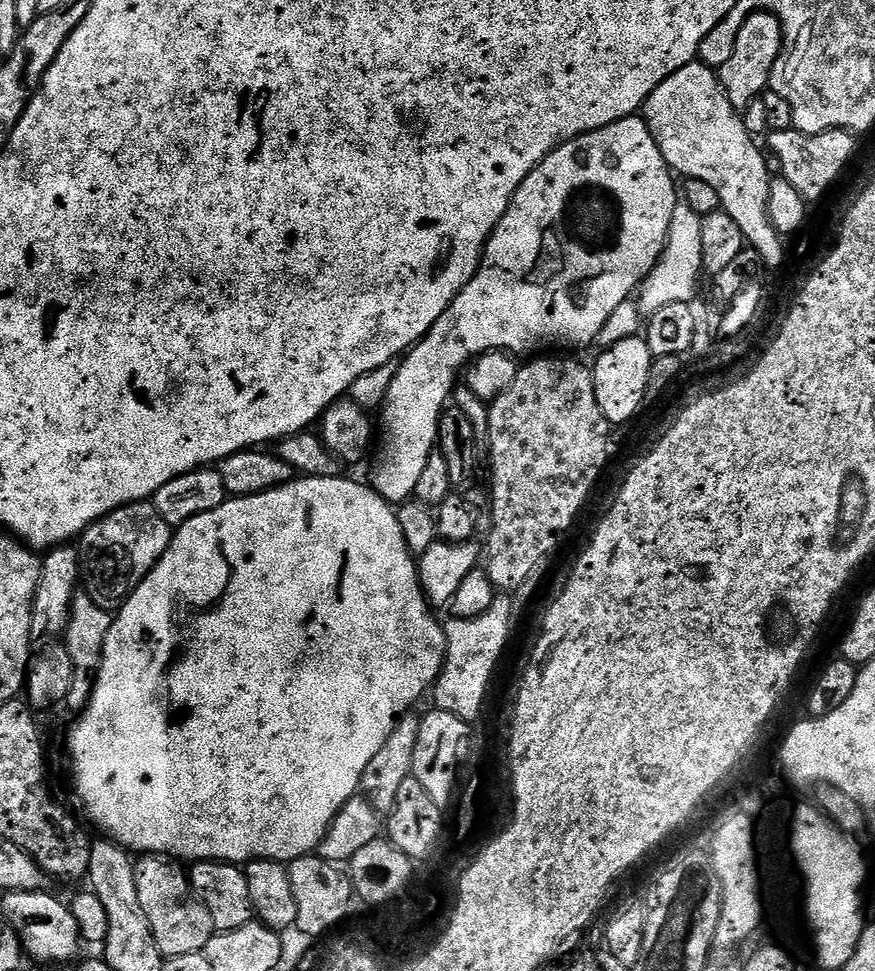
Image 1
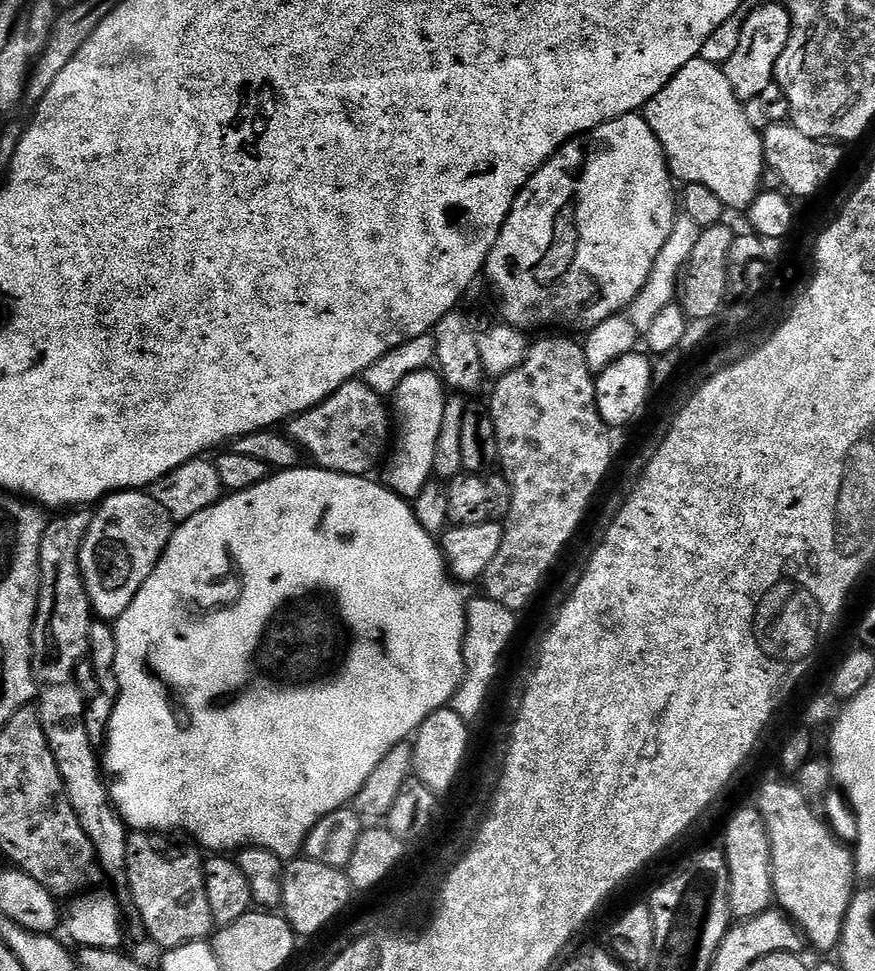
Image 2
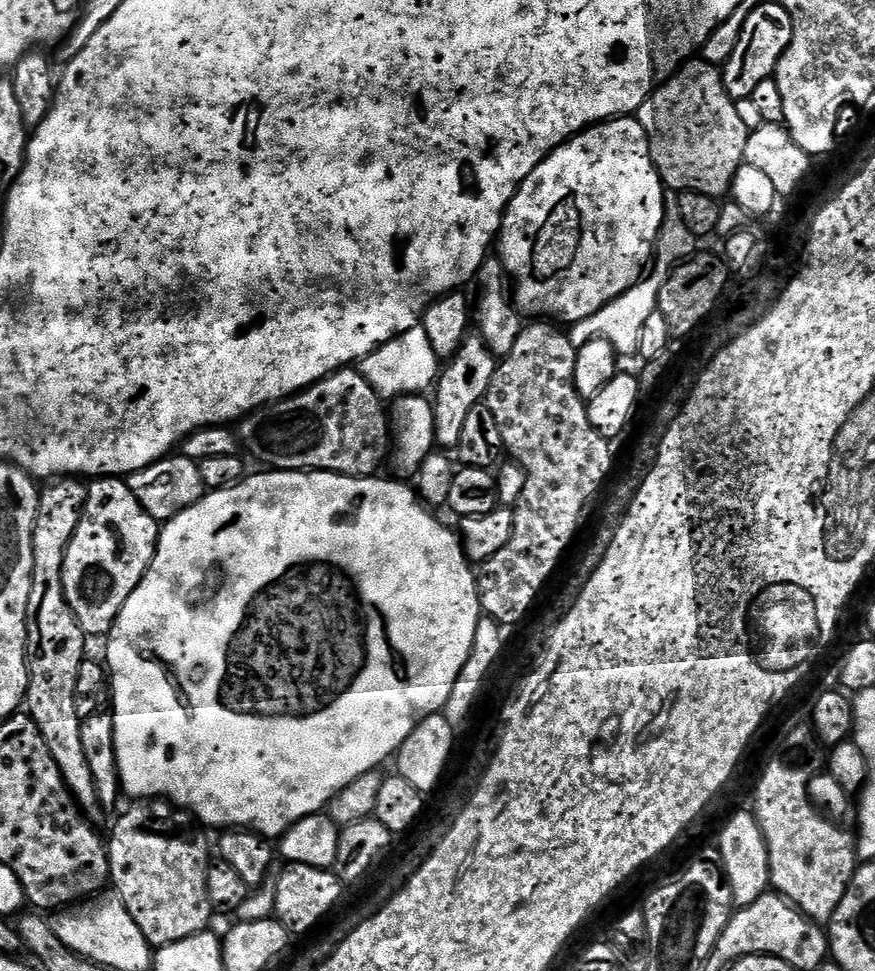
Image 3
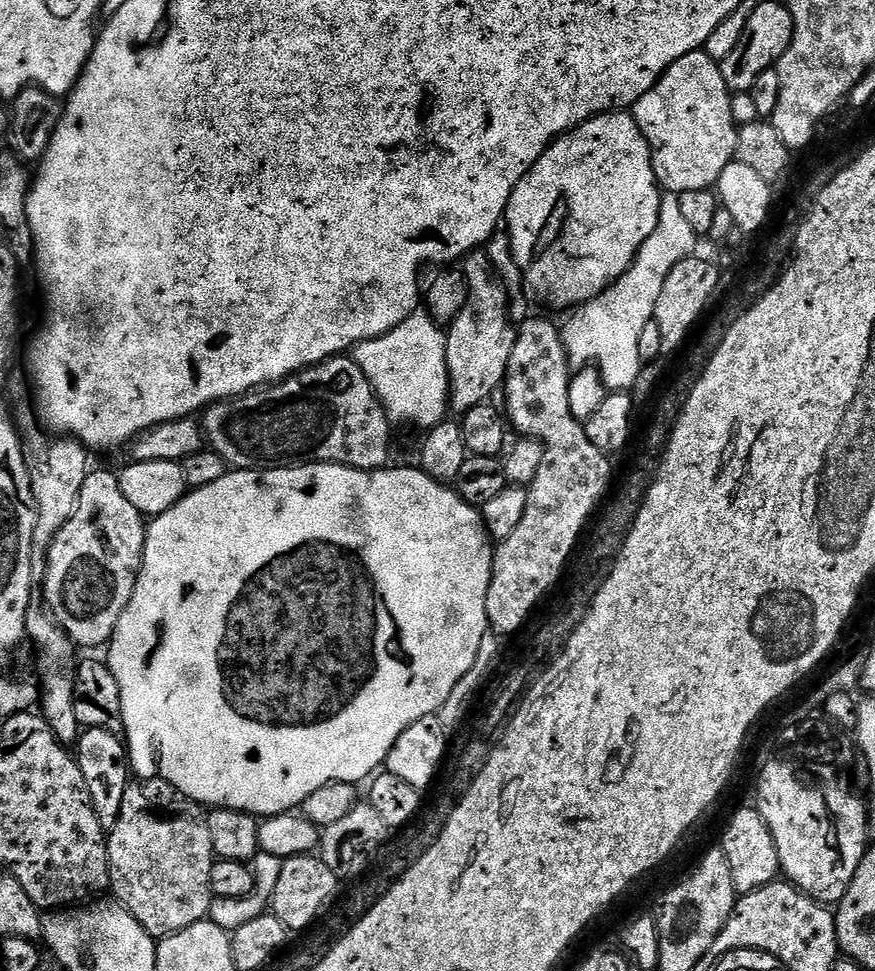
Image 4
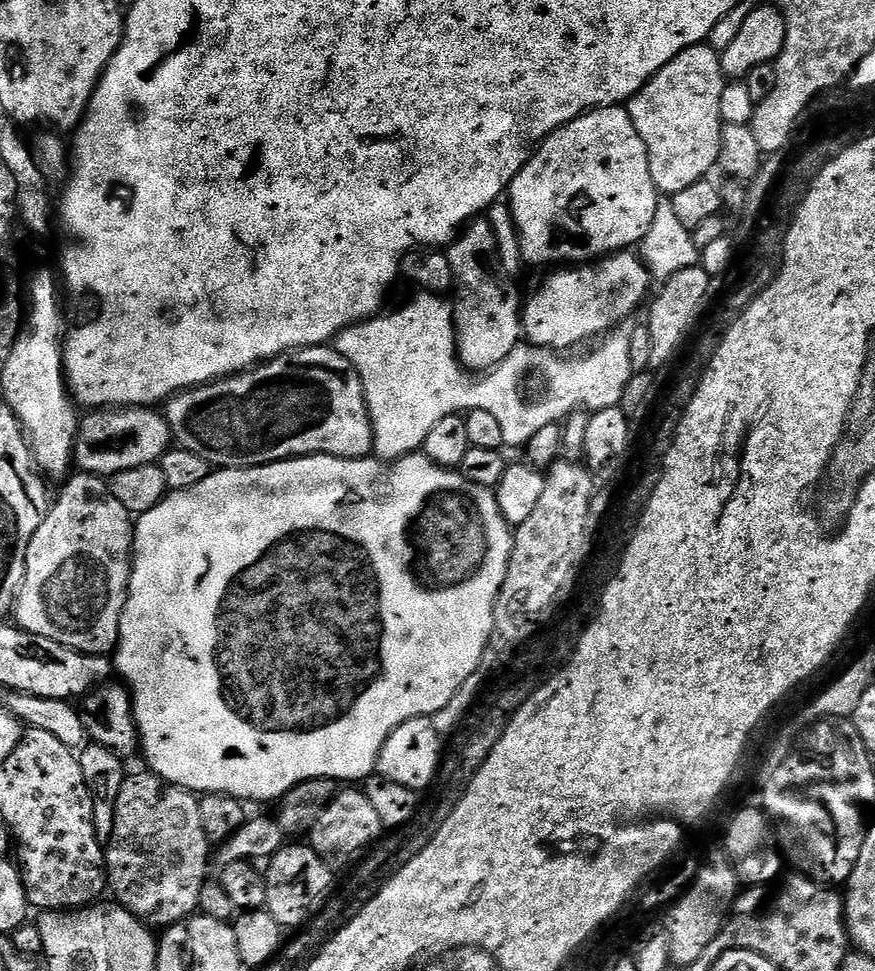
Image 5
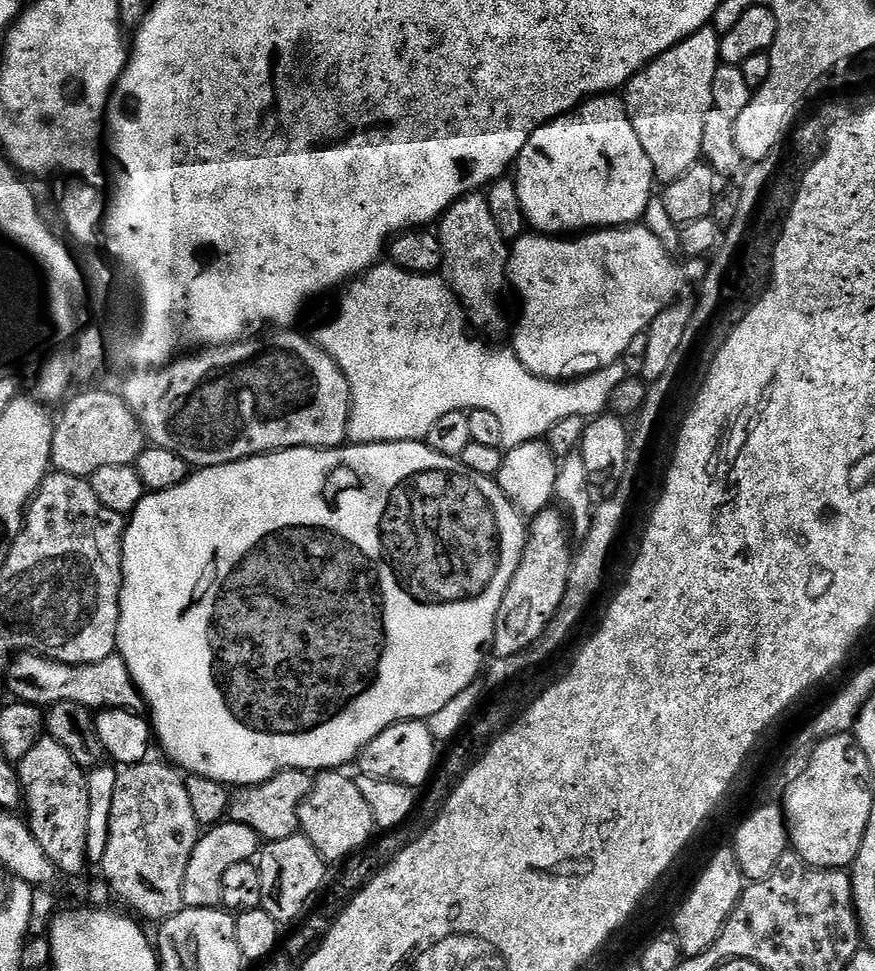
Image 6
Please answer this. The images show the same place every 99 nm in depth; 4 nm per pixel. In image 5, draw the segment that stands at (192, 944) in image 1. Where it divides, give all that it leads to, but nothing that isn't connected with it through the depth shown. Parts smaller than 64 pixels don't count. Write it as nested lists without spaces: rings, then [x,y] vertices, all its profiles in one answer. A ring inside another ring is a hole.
[[[151,770],[143,771],[136,772],[133,776],[132,773],[125,775],[122,782],[122,790],[118,793],[117,808],[114,810],[113,836],[106,845],[106,867],[110,892],[117,896],[115,899],[118,901],[119,907],[128,909],[137,920],[145,925],[151,926],[153,929],[157,928],[156,930],[163,930],[172,927],[179,920],[187,920],[189,916],[199,909],[202,890],[210,876],[208,875],[208,851],[210,851],[210,845],[206,838],[206,830],[202,830],[202,814],[200,813],[199,799],[189,792],[188,789],[177,788],[169,784],[167,780],[157,776],[155,772]]]

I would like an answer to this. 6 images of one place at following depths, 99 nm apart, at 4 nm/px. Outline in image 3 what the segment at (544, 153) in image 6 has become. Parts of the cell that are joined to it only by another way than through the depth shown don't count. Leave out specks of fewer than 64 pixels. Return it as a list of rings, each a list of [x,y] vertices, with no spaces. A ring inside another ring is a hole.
[[[635,115],[617,116],[615,120],[603,120],[601,124],[585,128],[577,136],[567,140],[565,144],[559,144],[520,184],[514,198],[508,203],[508,209],[504,211],[504,221],[500,223],[498,255],[509,276],[512,277],[514,300],[521,313],[527,314],[529,317],[532,315],[532,318],[547,318],[552,322],[565,320],[565,325],[571,326],[579,320],[585,320],[598,314],[598,310],[602,310],[602,306],[606,306],[611,300],[633,288],[645,275],[646,269],[653,259],[656,241],[659,240],[660,231],[664,225],[665,195],[666,189],[656,169],[648,135]]]

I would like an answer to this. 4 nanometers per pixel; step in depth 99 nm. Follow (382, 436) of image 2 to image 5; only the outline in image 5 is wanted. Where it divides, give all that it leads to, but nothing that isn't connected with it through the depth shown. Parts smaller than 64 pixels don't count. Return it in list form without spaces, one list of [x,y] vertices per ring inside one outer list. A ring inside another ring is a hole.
[[[332,346],[297,348],[282,356],[273,356],[247,372],[237,372],[235,376],[178,392],[167,401],[166,415],[173,441],[190,450],[190,454],[206,458],[206,462],[217,469],[257,468],[279,460],[296,460],[300,456],[362,460],[371,457],[375,449],[362,378],[352,363]]]

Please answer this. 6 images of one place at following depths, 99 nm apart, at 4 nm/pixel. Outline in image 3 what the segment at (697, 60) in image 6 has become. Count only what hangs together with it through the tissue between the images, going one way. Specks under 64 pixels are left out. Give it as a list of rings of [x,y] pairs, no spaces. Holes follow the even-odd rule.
[[[688,62],[683,65],[679,70],[672,73],[667,80],[661,83],[660,87],[655,88],[651,94],[646,98],[646,102],[642,102],[640,111],[638,113],[638,119],[640,125],[646,130],[648,135],[648,141],[652,147],[652,157],[656,163],[656,169],[660,175],[660,179],[663,180],[665,189],[671,190],[673,193],[679,194],[685,190],[690,192],[705,192],[708,196],[715,196],[717,198],[723,197],[723,192],[727,193],[732,187],[734,182],[735,172],[739,170],[741,164],[745,163],[744,151],[746,150],[746,144],[748,142],[748,133],[750,129],[746,126],[746,122],[742,122],[742,117],[738,114],[736,109],[736,101],[733,100],[732,95],[726,90],[724,85],[723,75],[719,71],[716,72],[711,63],[708,62]]]

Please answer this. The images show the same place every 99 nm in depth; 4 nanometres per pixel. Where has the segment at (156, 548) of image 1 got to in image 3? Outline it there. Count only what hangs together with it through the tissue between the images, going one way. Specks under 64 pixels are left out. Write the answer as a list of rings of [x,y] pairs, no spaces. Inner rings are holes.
[[[101,476],[87,485],[84,513],[66,550],[64,593],[85,637],[107,637],[126,598],[148,573],[160,541],[161,521],[154,519],[130,490],[127,479]]]

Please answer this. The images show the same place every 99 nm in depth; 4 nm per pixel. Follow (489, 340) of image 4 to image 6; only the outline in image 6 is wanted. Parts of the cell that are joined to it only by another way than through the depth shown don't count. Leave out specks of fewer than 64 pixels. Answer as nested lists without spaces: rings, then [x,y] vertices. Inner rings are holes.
[[[487,195],[463,196],[462,199],[453,202],[438,221],[438,235],[444,255],[442,275],[456,297],[460,299],[469,325],[477,333],[485,332],[480,333],[485,337],[502,335],[504,291],[507,293],[510,288],[508,279],[510,244],[504,239],[502,230],[498,230],[494,214],[490,214]]]

